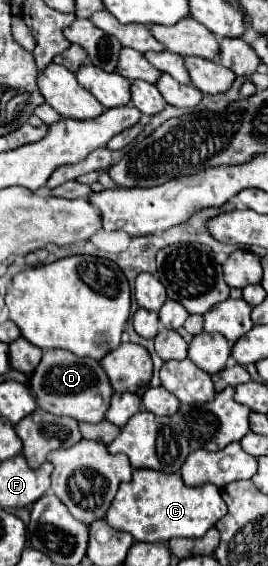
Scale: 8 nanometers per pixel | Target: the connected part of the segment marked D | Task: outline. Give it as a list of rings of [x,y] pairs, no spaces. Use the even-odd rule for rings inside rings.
[[[49,349],[43,353],[41,363],[31,375],[29,389],[43,411],[49,411],[53,415],[67,415],[85,423],[103,421],[113,395],[109,377],[99,361],[91,357],[77,357],[65,349]]]

